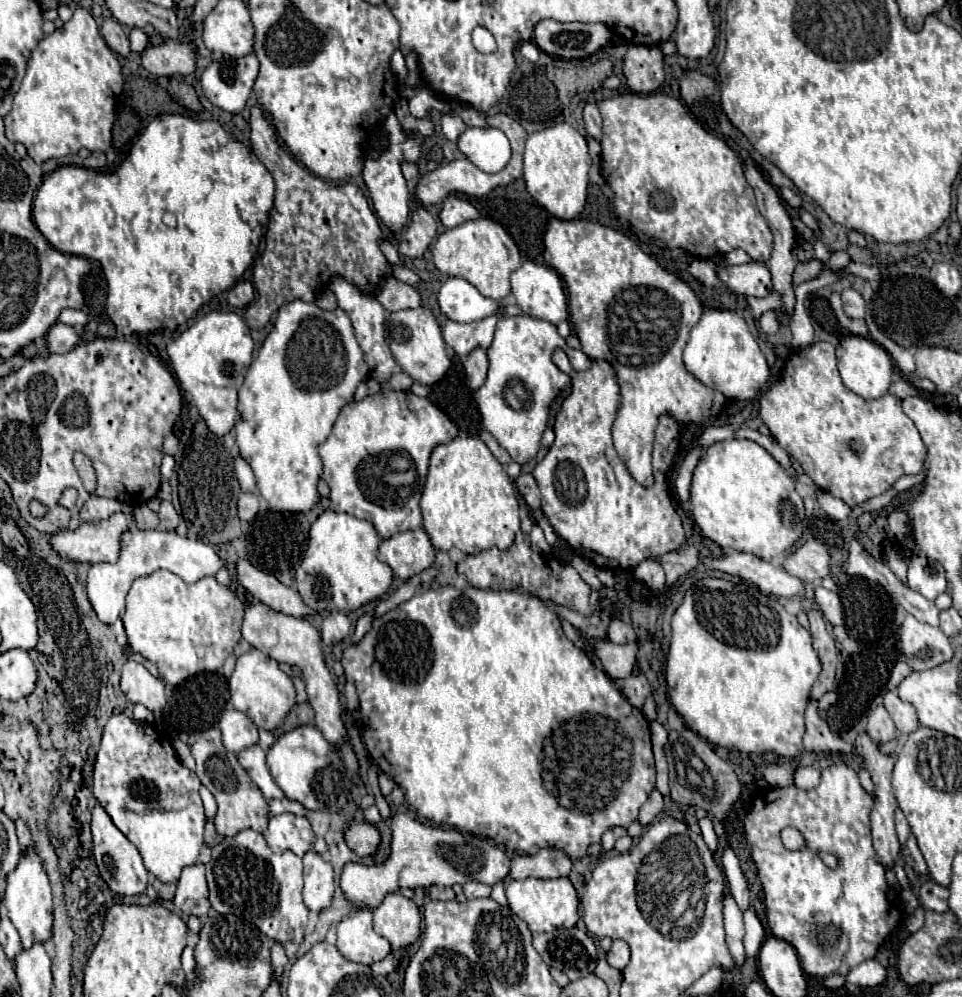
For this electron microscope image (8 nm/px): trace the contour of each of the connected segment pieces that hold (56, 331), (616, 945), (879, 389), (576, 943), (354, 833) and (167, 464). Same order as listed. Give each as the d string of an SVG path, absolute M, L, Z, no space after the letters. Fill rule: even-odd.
M64 323L52 325L46 339L48 339L48 349L52 353L60 353L60 355L68 353L80 345L80 335L74 331L74 327L64 325Z
M614 941L612 947L610 947L610 951L606 953L606 961L614 969L622 971L628 965L628 961L630 961L630 949L628 949L628 945L624 941Z
M848 335L838 343L836 357L838 357L838 369L840 369L842 383L856 395L864 399L876 399L876 397L882 397L890 389L892 373L894 373L892 357L888 355L884 347L880 347L872 339L866 339L860 335ZM840 345L842 345L842 351L840 351Z
M578 927L534 935L534 949L548 967L562 967L570 981L590 975L598 959L594 939Z
M352 819L344 827L344 841L356 855L366 857L376 851L378 843L380 843L380 833L374 825Z
M166 455L164 459L162 459L162 467L160 467L160 475L162 482L168 482L171 477L175 473L175 461L170 457L170 455Z

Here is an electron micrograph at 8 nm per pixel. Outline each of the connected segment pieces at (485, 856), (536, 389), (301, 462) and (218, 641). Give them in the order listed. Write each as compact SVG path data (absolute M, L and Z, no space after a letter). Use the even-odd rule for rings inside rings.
M396 813L392 817L392 841L390 855L380 865L346 863L340 873L340 889L354 911L370 909L374 911L388 893L410 887L430 887L430 885L454 885L468 881L484 881L494 885L504 881L510 869L510 859L496 845L464 845L464 833L458 829L440 829L424 825L412 819L408 813Z
M502 315L496 325L494 341L488 347L488 377L474 393L474 399L482 415L482 427L496 437L518 465L524 465L538 455L542 447L540 439L548 423L548 407L568 381L552 361L552 353L556 349L562 349L568 355L570 365L574 365L576 371L588 369L590 359L584 357L582 351L570 349L558 335L554 323L530 315Z
M292 301L278 309L274 327L240 387L242 421L236 425L240 455L250 463L256 487L270 509L306 513L318 503L316 485L322 475L318 447L328 439L340 409L354 399L356 387L366 375L364 353L358 347L352 321L342 309L324 311L306 301ZM318 381L328 387L318 389Z
M160 569L132 583L122 615L130 647L158 665L170 685L180 685L202 671L220 671L226 657L240 641L244 605L214 577L204 577L192 585Z

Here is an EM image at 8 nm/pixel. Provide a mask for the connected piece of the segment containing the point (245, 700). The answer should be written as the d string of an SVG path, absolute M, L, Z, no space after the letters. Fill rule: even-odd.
M250 649L236 661L236 669L230 677L230 703L234 709L248 713L252 723L262 729L276 729L282 725L286 713L296 705L296 689L292 679L278 667L278 663L258 649Z

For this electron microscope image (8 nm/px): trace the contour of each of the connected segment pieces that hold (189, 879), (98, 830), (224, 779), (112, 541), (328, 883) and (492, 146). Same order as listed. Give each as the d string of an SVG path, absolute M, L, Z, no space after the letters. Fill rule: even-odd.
M194 863L186 867L178 879L178 889L174 897L174 905L184 913L184 915L206 915L210 905L208 905L208 887L206 887L206 877L204 877L204 865Z
M98 805L92 809L92 837L94 837L94 859L102 879L118 895L140 895L148 887L148 871L142 865L138 849L116 829L110 815Z
M210 727L202 731L198 741L190 747L194 759L196 759L196 775L200 777L202 785L212 791L212 795L218 801L218 813L214 817L216 833L220 837L234 837L242 829L254 829L258 833L264 833L268 827L268 801L264 799L262 791L252 783L246 769L238 763L238 757L230 751L226 751L220 729Z
M114 513L112 517L98 521L98 523L80 523L78 529L60 529L58 533L52 533L52 537L48 539L50 547L66 561L70 563L114 563L118 559L118 551L120 551L120 533L128 529L128 519L124 517L124 513Z
M308 851L304 857L304 903L312 911L322 911L330 905L334 895L332 865L324 861L316 851Z
M468 127L458 137L458 151L466 155L478 169L498 173L510 161L510 143L500 129Z

